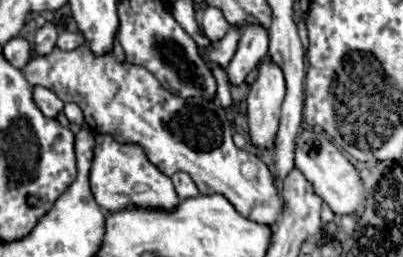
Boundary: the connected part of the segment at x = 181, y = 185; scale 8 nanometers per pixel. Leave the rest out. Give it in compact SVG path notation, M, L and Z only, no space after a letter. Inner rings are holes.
M176 172L176 174L172 176L172 182L174 182L174 190L176 190L176 194L178 194L180 200L184 200L184 198L194 198L194 196L198 194L198 188L194 186L192 178L190 178L186 172Z

